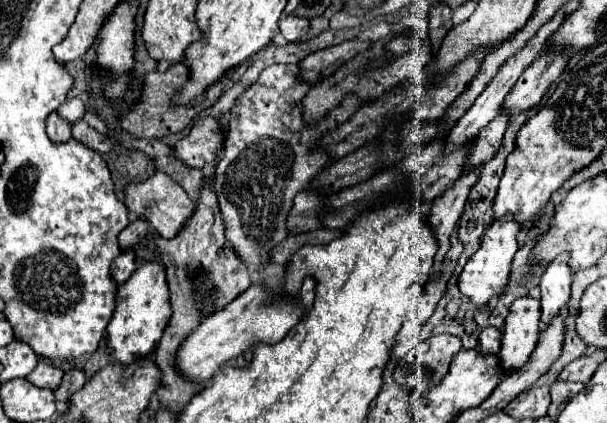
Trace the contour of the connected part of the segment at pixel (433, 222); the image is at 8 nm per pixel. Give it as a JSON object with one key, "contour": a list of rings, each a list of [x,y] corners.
{"contour":[[[469,169],[465,173],[461,173],[461,177],[457,181],[453,181],[453,185],[431,203],[431,211],[429,211],[429,225],[433,227],[437,241],[439,241],[439,251],[435,257],[435,265],[433,271],[441,269],[441,261],[443,255],[449,251],[449,235],[455,229],[455,223],[459,221],[461,213],[463,213],[463,205],[469,197],[471,187],[477,183],[477,171]]]}

